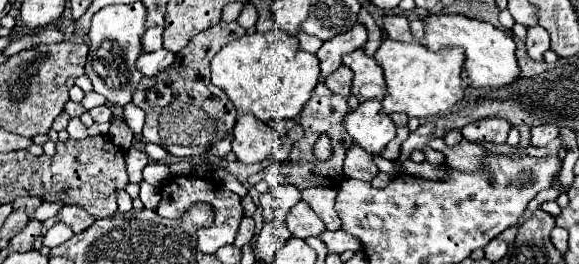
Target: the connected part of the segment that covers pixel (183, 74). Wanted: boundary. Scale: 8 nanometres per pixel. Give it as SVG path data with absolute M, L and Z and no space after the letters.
M237 21L217 23L207 31L201 31L175 59L175 63L155 75L143 77L137 91L133 93L133 103L141 107L147 115L143 137L147 143L157 143L165 147L171 155L193 157L205 153L215 141L223 139L237 121L237 111L231 99L211 83L209 61L233 39L243 37L247 31L239 27Z

